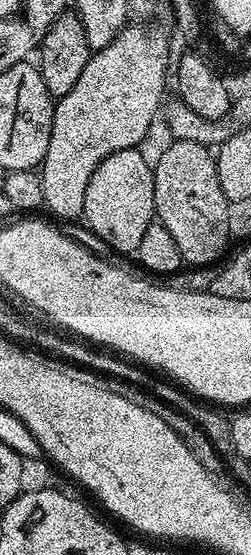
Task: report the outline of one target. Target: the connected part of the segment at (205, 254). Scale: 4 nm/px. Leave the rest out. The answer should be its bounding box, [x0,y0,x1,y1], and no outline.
[153,140,232,267]

